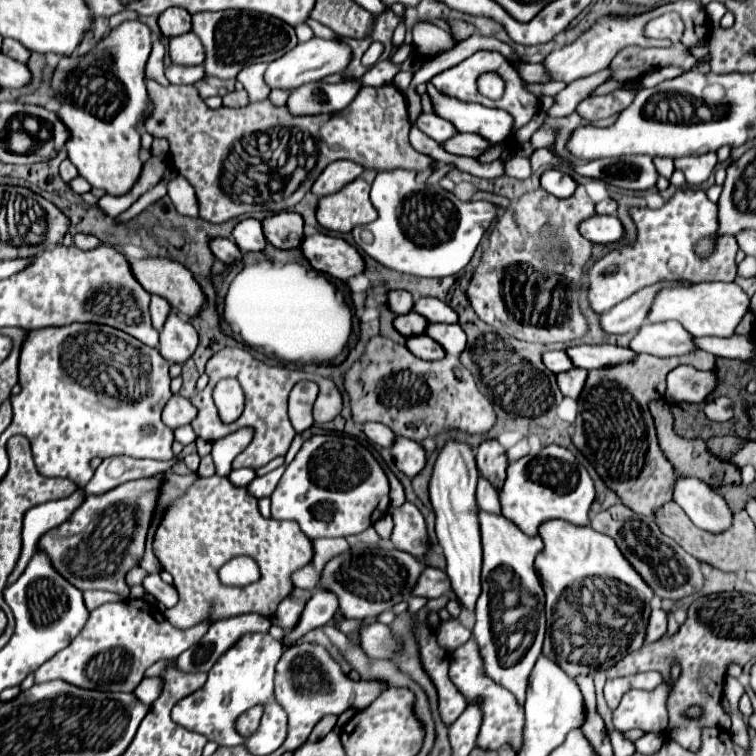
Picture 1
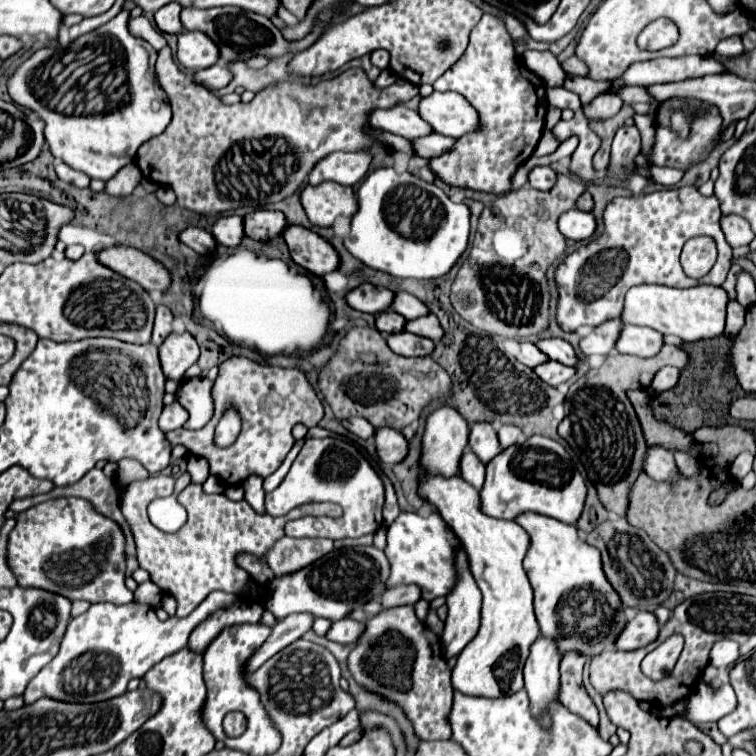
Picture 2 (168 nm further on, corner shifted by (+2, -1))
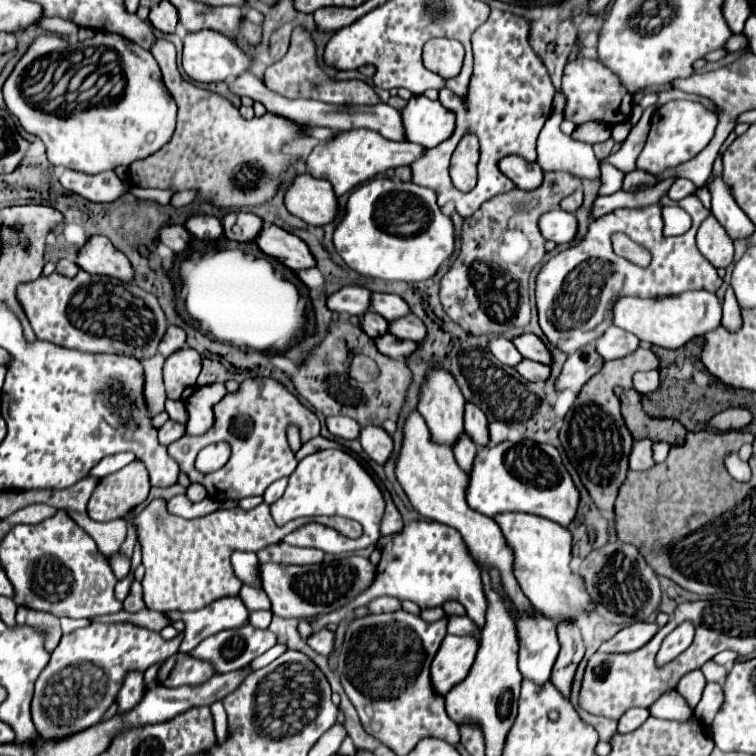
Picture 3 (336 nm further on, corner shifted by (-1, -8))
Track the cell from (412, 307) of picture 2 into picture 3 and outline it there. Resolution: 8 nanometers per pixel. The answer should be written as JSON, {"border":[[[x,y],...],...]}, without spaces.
{"border":[[[374,293],[372,309],[388,321],[394,321],[394,319],[400,319],[400,317],[406,317],[412,313],[408,303],[400,295],[388,295],[388,293]]]}

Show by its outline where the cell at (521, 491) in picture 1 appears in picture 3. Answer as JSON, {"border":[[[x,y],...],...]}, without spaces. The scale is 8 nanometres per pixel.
{"border":[[[504,441],[494,447],[478,449],[466,491],[466,501],[474,511],[486,517],[520,511],[540,515],[568,527],[568,523],[576,517],[580,491],[566,471],[556,447],[534,441]]]}

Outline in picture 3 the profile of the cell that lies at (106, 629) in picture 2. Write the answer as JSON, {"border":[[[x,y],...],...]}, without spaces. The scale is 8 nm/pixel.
{"border":[[[90,623],[78,631],[62,635],[60,645],[52,651],[46,671],[36,681],[32,699],[32,721],[40,735],[60,737],[72,731],[82,731],[98,723],[124,683],[124,677],[132,671],[144,673],[148,667],[166,661],[174,655],[184,639],[180,631],[174,639],[166,641],[160,633],[134,625],[134,623]]]}

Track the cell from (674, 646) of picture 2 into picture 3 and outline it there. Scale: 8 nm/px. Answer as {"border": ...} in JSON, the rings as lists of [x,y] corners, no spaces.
{"border":[[[682,623],[678,625],[664,641],[662,641],[662,647],[656,655],[656,665],[658,667],[664,667],[666,663],[670,663],[672,659],[676,659],[682,651],[686,651],[690,647],[694,639],[694,625],[692,623]]]}

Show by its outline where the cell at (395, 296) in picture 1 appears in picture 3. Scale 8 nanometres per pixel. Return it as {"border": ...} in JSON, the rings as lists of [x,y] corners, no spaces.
{"border":[[[358,285],[342,287],[338,293],[328,297],[328,309],[336,313],[348,313],[348,315],[364,315],[364,311],[370,309],[372,291]]]}

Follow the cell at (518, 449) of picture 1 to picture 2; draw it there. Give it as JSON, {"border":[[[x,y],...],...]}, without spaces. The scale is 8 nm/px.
{"border":[[[509,424],[507,426],[499,426],[497,434],[499,434],[499,444],[503,448],[517,444],[521,440],[521,436],[523,436],[523,432],[517,426],[509,426]]]}

